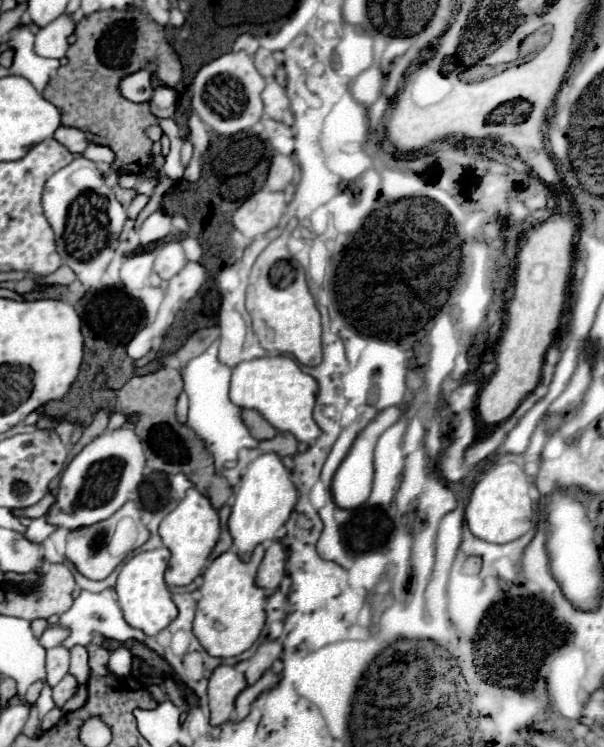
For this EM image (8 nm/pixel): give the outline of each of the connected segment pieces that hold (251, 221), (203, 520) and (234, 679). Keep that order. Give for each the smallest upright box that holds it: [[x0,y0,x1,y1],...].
[[232,187,286,239],[160,487,220,585],[208,665,246,725]]

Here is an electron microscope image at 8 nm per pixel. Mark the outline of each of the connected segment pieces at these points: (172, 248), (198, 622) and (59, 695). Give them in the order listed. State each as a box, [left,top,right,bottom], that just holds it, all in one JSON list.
[[154,241,188,281],[194,545,268,657],[52,675,78,707]]

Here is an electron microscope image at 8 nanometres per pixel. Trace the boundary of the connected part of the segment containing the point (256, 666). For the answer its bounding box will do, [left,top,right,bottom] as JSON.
[246,641,282,685]

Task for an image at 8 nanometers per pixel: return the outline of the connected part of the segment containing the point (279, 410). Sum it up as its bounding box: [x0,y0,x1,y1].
[230,355,320,443]

